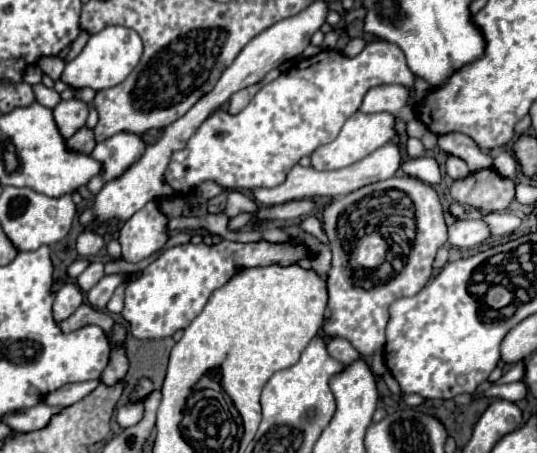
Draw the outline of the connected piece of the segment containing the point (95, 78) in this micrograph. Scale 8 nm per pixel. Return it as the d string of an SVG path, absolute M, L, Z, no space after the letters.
M107 27L95 35L89 37L87 45L83 51L65 65L61 73L61 81L67 83L69 87L81 89L81 87L91 87L93 91L109 89L125 81L125 77L135 69L143 53L143 43L141 37L127 27Z

